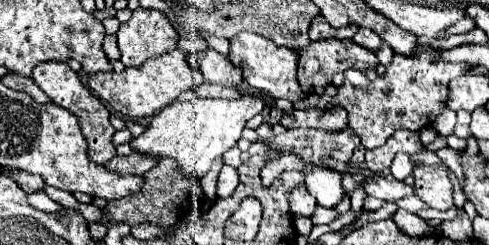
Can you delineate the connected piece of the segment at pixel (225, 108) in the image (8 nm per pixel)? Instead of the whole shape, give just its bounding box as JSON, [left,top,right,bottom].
[130,95,262,179]

